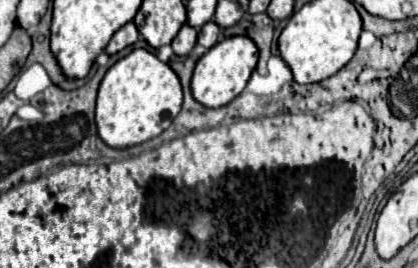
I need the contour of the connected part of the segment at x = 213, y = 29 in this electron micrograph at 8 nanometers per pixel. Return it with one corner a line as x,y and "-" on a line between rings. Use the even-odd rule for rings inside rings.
207,22
201,30
199,30
199,36
197,36
197,42
199,44
203,44
205,48
211,48
213,44
217,44
217,40
219,40
219,36
221,36
221,26
217,24
217,22

